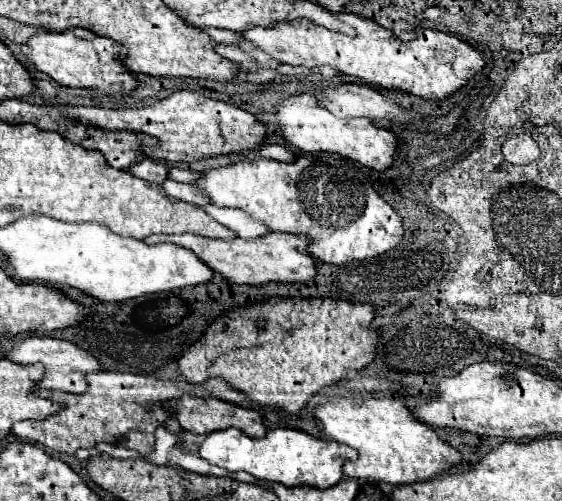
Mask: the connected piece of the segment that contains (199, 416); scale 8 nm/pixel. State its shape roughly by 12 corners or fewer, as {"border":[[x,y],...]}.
{"border":[[181,395],[183,431],[209,435],[237,427],[265,437],[263,415],[235,403]]}

